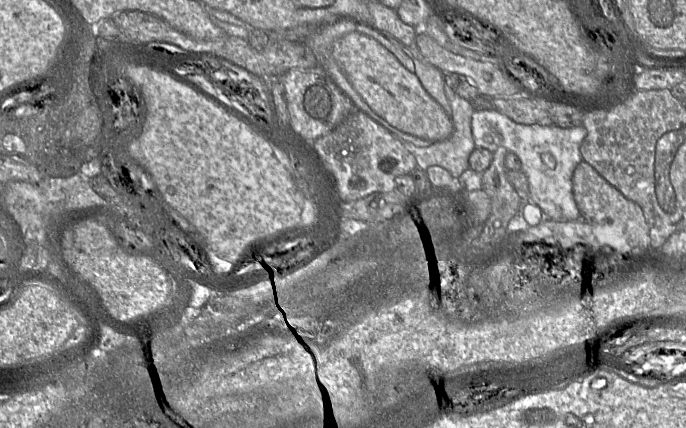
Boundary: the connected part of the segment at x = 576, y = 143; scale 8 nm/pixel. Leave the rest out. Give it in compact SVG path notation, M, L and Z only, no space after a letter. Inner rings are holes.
M495 109L474 110L471 118L472 137L476 147L496 151L505 147L517 155L521 171L528 179L528 197L550 219L574 221L580 211L574 200L572 176L576 166L583 161L580 151L586 136L583 125L562 128L555 124L520 124Z

